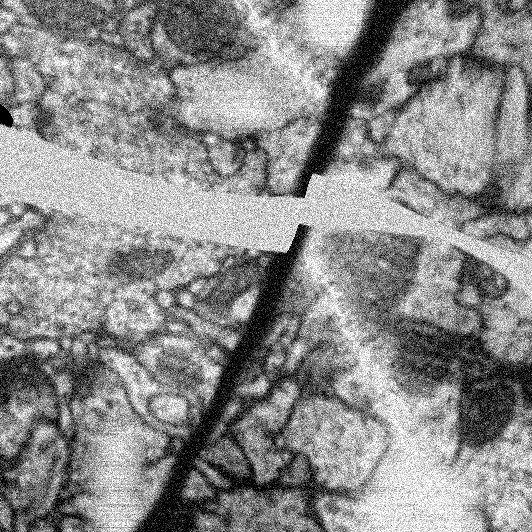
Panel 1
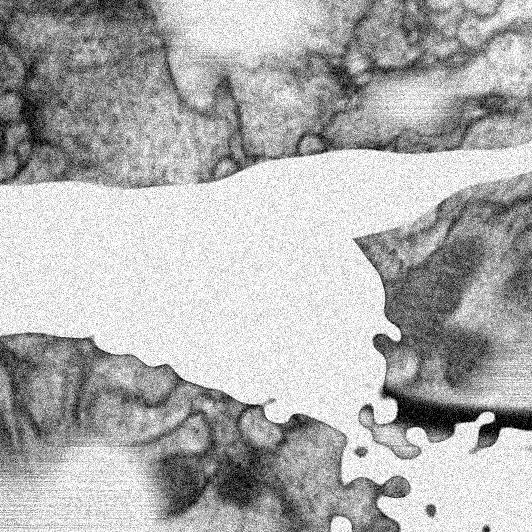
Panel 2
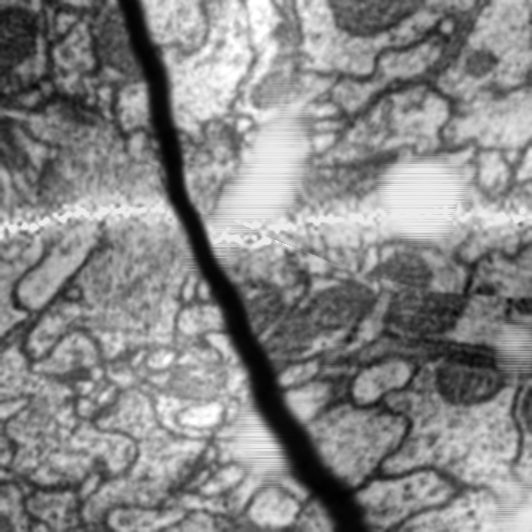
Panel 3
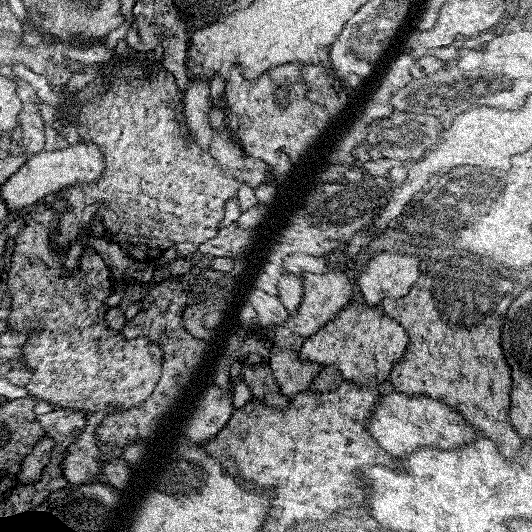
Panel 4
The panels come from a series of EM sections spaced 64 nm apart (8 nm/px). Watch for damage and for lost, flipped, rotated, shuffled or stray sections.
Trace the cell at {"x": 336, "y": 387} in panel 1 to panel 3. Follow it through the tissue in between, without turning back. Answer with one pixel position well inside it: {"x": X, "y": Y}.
{"x": 388, "y": 373}

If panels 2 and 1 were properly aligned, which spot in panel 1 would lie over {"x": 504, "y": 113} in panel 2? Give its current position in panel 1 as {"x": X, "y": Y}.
{"x": 434, "y": 87}

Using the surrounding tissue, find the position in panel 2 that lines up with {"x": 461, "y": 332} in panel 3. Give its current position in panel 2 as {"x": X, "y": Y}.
{"x": 465, "y": 310}

